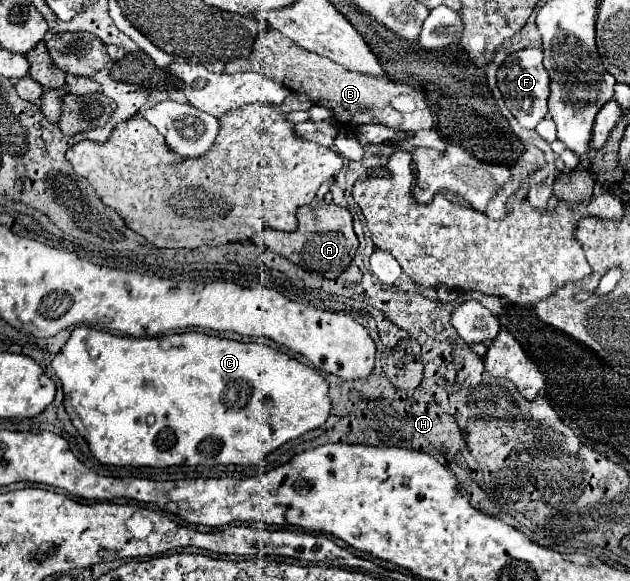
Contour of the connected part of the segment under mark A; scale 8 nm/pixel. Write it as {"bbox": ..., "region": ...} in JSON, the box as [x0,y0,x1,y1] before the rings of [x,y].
{"bbox":[260,199,358,279],"region":[[[314,199],[310,205],[302,207],[298,211],[298,231],[286,233],[286,231],[266,231],[260,233],[266,247],[292,263],[300,265],[306,271],[312,271],[320,277],[334,279],[340,273],[344,273],[354,259],[354,253],[358,249],[358,239],[352,229],[352,215],[348,209],[326,203],[322,199]]]}

